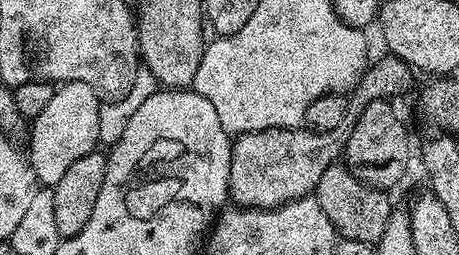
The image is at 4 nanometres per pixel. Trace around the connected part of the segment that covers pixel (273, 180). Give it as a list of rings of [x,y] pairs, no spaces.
[[[388,53],[386,57],[378,60],[378,58],[366,69],[364,75],[360,79],[360,83],[353,89],[353,93],[346,99],[346,107],[343,122],[340,123],[340,127],[336,127],[336,131],[332,131],[328,135],[320,135],[317,137],[316,134],[310,133],[302,125],[257,125],[257,126],[239,126],[229,130],[226,138],[226,175],[224,178],[224,197],[229,203],[229,206],[236,211],[247,211],[247,212],[278,212],[281,209],[285,209],[289,205],[294,205],[296,202],[303,200],[309,200],[317,194],[320,183],[324,179],[324,175],[329,169],[337,166],[342,159],[342,152],[346,149],[348,139],[352,139],[352,131],[356,131],[360,118],[366,113],[366,110],[371,105],[379,104],[389,100],[394,95],[402,97],[402,99],[409,98],[410,94],[416,91],[416,87],[420,87],[424,82],[431,80],[432,75],[426,68],[422,68],[419,65],[415,65],[409,58],[403,57],[401,53]]]

